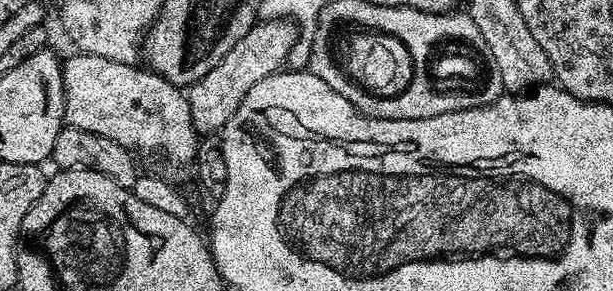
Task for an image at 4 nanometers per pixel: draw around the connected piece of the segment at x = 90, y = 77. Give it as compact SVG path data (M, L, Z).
M74 53L67 63L65 60L61 64L60 70L65 122L69 126L100 133L100 137L116 141L131 153L143 151L146 155L154 155L159 151L174 167L195 162L200 136L194 130L190 100L183 88L141 66L85 53Z

